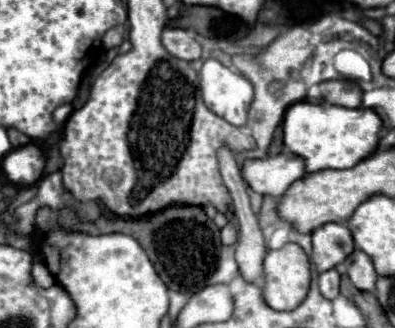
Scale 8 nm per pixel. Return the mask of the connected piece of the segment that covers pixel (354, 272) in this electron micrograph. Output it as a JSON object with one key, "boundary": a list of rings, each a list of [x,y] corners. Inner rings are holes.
{"boundary":[[[355,250],[345,262],[345,270],[347,270],[347,276],[351,278],[351,282],[359,288],[359,290],[367,290],[367,292],[375,292],[375,280],[379,278],[375,268],[373,268],[373,262],[371,258],[361,252],[361,250]]]}

